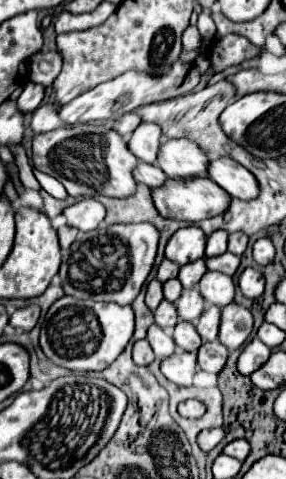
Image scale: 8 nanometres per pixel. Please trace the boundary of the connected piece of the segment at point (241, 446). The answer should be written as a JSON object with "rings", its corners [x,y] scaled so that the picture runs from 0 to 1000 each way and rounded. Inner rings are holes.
{"rings":[[[829,916],[829,921],[815,921],[815,925],[801,925],[787,937],[780,937],[780,946],[787,950],[801,950],[801,954],[822,954],[822,958],[836,958],[836,962],[857,962],[857,954],[871,950],[871,925],[857,921],[857,916]]]}

